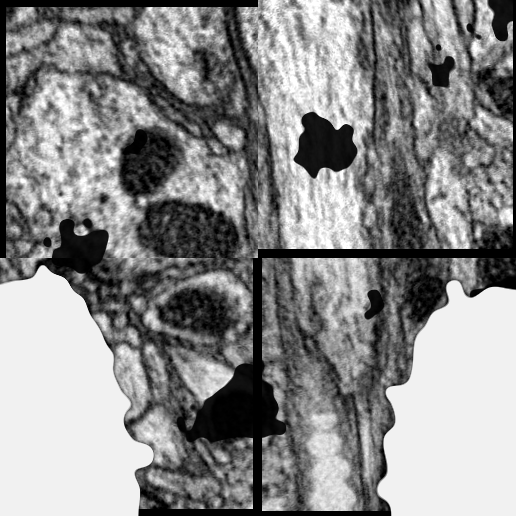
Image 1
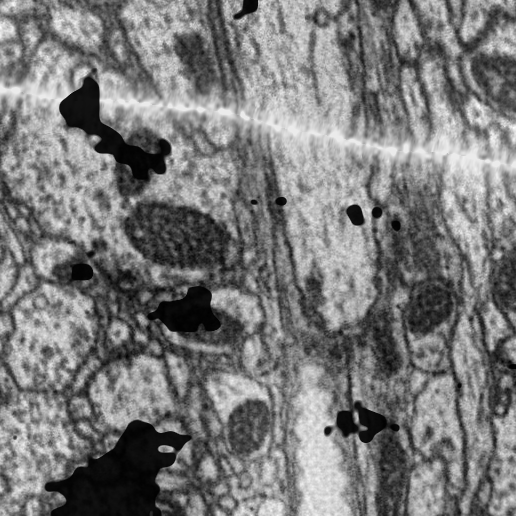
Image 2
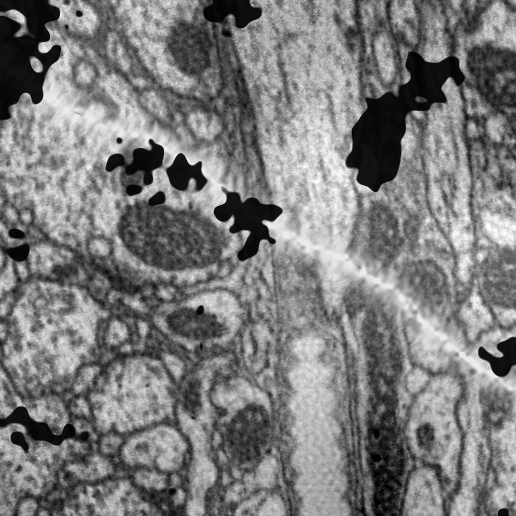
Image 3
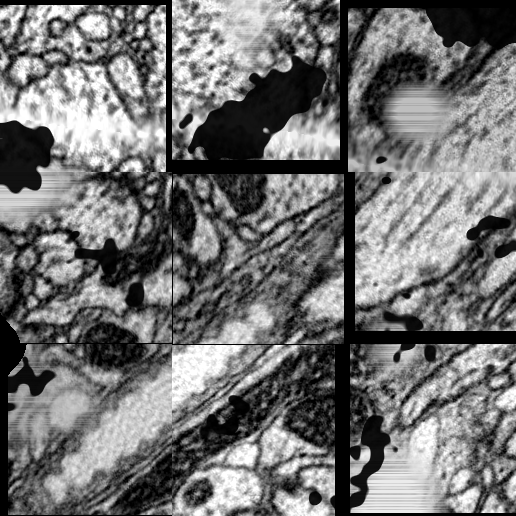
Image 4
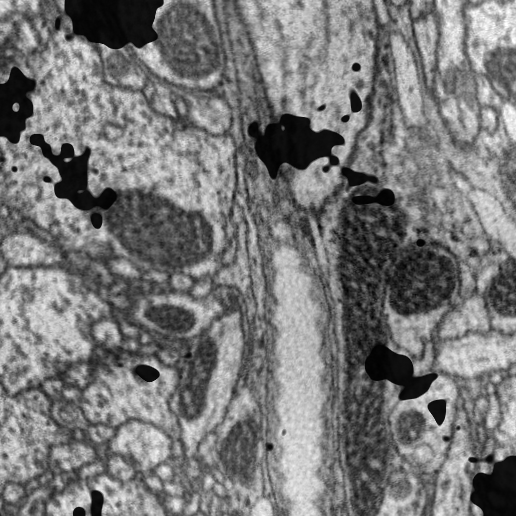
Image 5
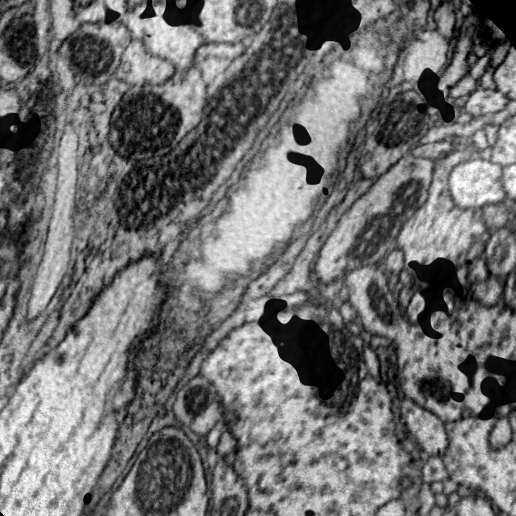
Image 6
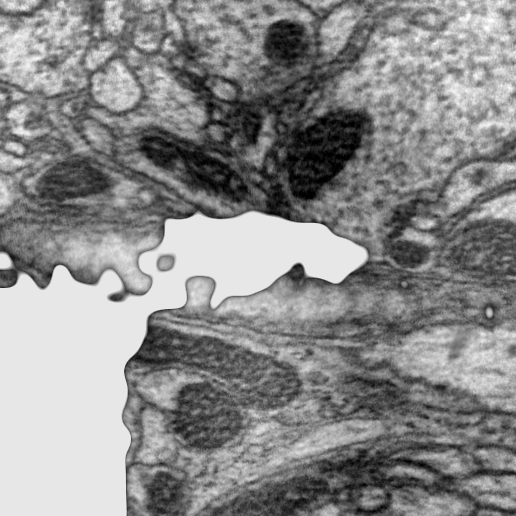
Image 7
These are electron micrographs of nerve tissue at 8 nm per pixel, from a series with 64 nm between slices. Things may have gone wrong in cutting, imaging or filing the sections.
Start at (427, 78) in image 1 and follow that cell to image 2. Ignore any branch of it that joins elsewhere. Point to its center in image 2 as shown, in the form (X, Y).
(407, 29)

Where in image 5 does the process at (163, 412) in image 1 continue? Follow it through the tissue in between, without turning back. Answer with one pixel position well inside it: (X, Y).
(142, 444)

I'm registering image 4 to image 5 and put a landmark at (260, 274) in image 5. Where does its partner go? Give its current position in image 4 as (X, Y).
(251, 277)

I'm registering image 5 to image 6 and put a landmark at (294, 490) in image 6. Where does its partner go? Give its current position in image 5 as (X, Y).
(78, 115)

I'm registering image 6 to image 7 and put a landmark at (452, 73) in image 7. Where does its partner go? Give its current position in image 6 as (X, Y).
(330, 506)

